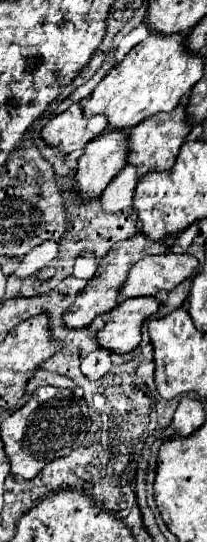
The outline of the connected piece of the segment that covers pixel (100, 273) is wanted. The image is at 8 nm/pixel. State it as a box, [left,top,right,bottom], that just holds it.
[64,232,178,328]

